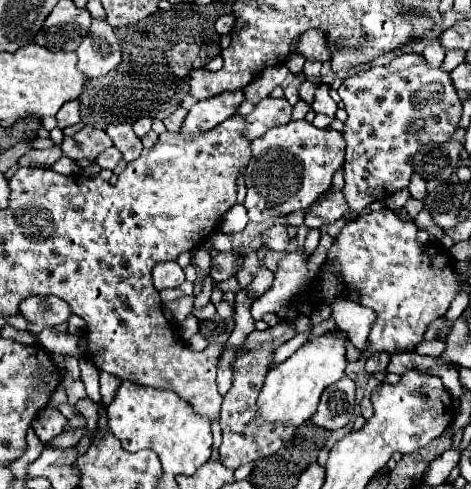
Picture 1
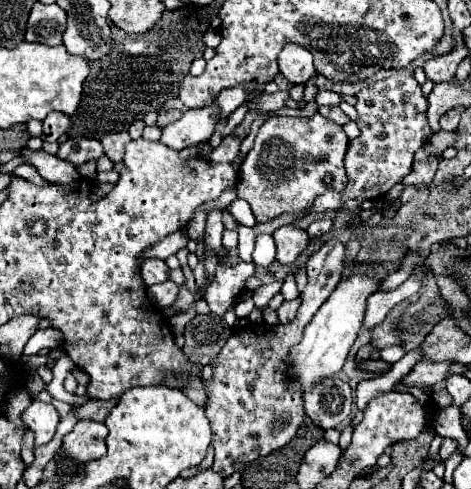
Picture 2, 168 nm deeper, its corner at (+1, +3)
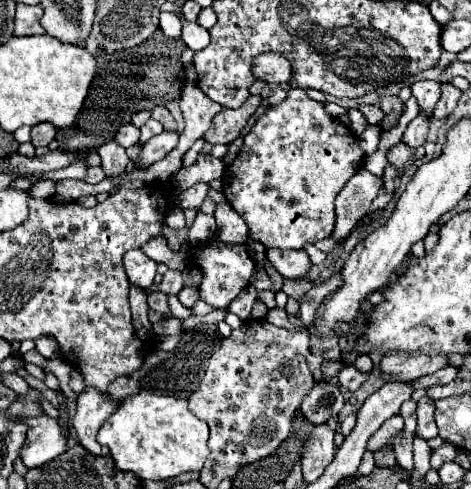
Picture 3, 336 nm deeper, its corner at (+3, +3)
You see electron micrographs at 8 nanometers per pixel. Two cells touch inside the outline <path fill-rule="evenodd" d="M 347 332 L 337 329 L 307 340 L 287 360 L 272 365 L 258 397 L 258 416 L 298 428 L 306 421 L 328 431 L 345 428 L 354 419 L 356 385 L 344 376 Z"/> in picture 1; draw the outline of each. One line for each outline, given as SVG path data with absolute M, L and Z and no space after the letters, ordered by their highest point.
M337 329L325 332L318 338L307 340L287 360L272 365L258 397L258 416L271 422L289 423L298 428L316 414L321 394L340 380L345 373L347 332Z
M342 376L321 394L316 414L310 422L328 431L345 428L354 419L356 385L349 376Z

